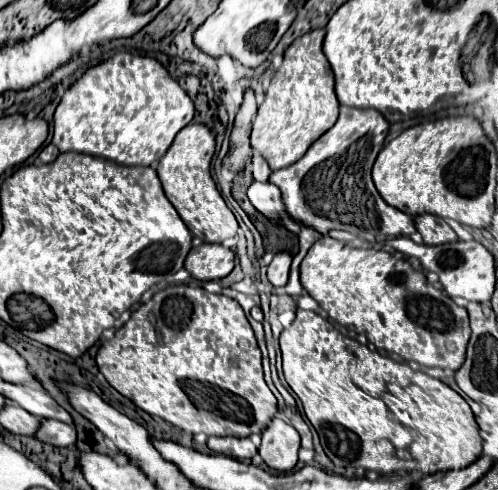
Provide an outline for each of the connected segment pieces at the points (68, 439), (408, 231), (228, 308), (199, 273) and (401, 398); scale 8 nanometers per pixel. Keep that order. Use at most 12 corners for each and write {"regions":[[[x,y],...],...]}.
{"regions":[[[42,420],[38,440],[66,448],[76,444],[74,426]],[[342,106],[304,158],[270,176],[322,236],[412,236],[370,176],[388,122]],[[168,286],[96,364],[150,416],[208,436],[276,414],[240,304]],[[202,242],[188,252],[184,268],[200,282],[232,272],[234,252]],[[298,312],[284,378],[336,466],[480,458],[442,380]]]}

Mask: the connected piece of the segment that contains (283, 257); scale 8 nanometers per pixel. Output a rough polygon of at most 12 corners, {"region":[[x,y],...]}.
{"region":[[286,252],[268,266],[272,286],[286,286],[292,258]]}

